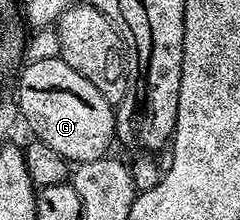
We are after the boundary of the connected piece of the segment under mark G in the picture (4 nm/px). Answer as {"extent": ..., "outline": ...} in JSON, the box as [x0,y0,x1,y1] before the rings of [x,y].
{"extent":[17,54,116,164],"outline":[[[55,54],[25,68],[18,73],[17,112],[22,123],[24,120],[31,127],[30,135],[75,164],[108,155],[107,147],[116,139],[115,108],[97,91],[97,86],[81,78],[73,66]]]}

